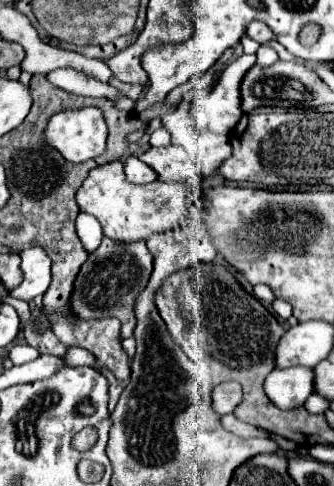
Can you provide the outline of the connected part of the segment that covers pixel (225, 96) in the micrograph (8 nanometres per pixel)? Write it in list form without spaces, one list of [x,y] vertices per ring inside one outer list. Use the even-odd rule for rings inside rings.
[[[242,54],[230,60],[212,90],[204,96],[202,106],[208,114],[208,126],[216,134],[228,134],[240,120],[240,82],[246,70],[250,70],[254,64],[254,54]]]

